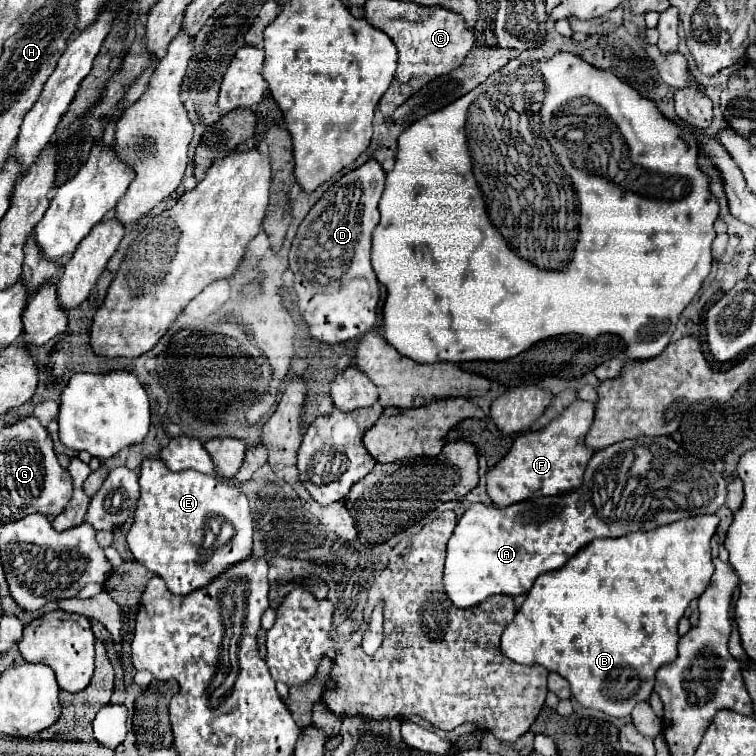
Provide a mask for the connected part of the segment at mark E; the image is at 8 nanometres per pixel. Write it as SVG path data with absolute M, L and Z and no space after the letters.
M146 458L140 466L140 500L134 512L134 524L126 534L130 552L150 572L160 576L168 590L174 594L188 594L204 588L214 576L222 574L228 566L244 560L252 552L252 514L246 494L238 486L226 486L212 476L196 470L172 472L158 458Z

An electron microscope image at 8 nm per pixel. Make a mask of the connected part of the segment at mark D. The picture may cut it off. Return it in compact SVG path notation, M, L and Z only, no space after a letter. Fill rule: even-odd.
M368 160L356 170L350 170L322 194L322 198L314 204L314 208L302 220L298 234L292 242L290 270L296 276L302 276L302 278L294 278L298 310L306 320L306 324L310 326L310 336L320 342L326 342L326 344L346 342L350 338L366 334L376 324L380 284L370 264L370 252L372 252L372 232L380 222L378 202L384 192L384 184L386 184L386 172L382 170L378 160Z

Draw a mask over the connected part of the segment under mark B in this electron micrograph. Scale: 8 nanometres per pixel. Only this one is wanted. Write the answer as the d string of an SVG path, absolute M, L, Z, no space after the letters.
M712 514L712 516L692 516L692 518L678 520L674 524L668 524L668 526L650 530L650 532L630 532L630 536L622 536L622 538L598 538L598 540L592 540L592 544L582 548L578 554L574 554L570 558L570 562L564 564L564 568L538 576L538 580L534 582L532 590L526 594L526 600L520 606L516 618L508 624L508 628L502 634L502 646L500 646L502 654L506 654L510 660L514 660L518 664L540 664L546 670L554 670L554 672L562 674L570 682L572 696L586 708L602 710L602 712L606 712L610 716L616 716L616 718L630 716L630 712L638 704L638 700L640 702L648 700L648 696L650 696L650 692L654 688L656 670L662 664L674 660L674 656L678 654L676 652L676 644L678 644L676 626L678 626L678 620L682 618L682 614L688 608L688 604L706 590L706 584L710 582L710 576L714 572L712 554L710 554L710 538L714 536L718 524L720 524L720 518L716 514Z

